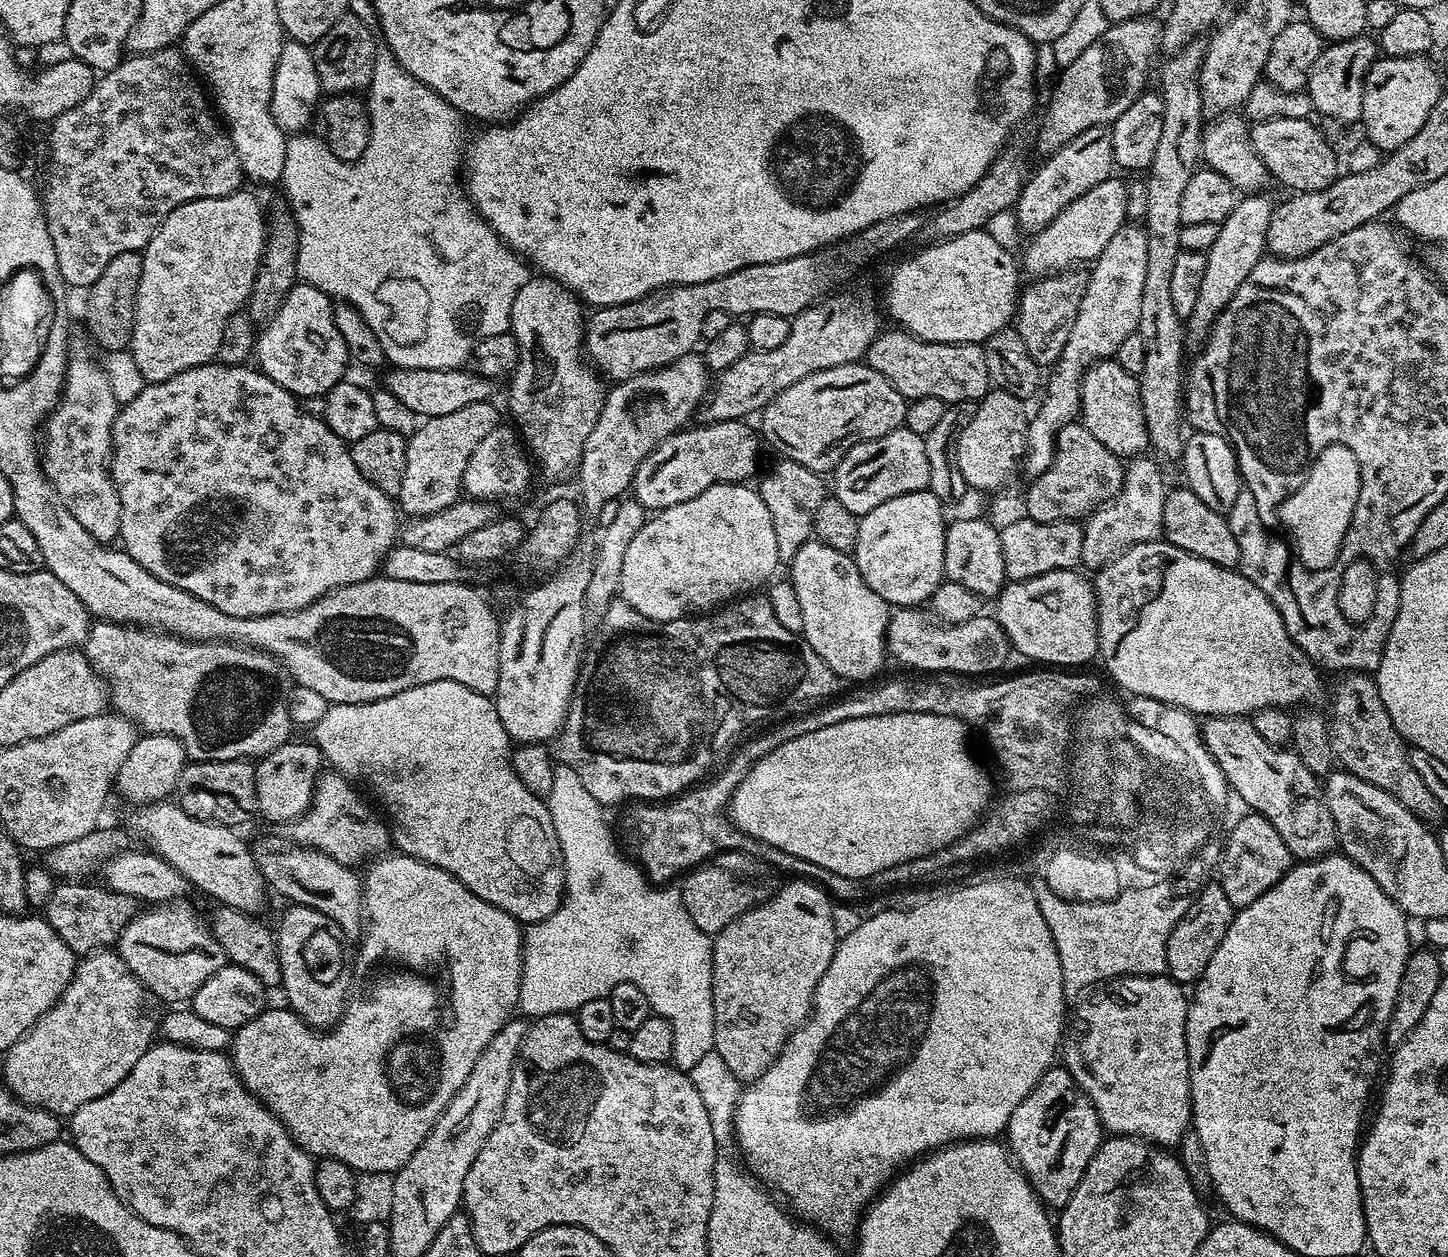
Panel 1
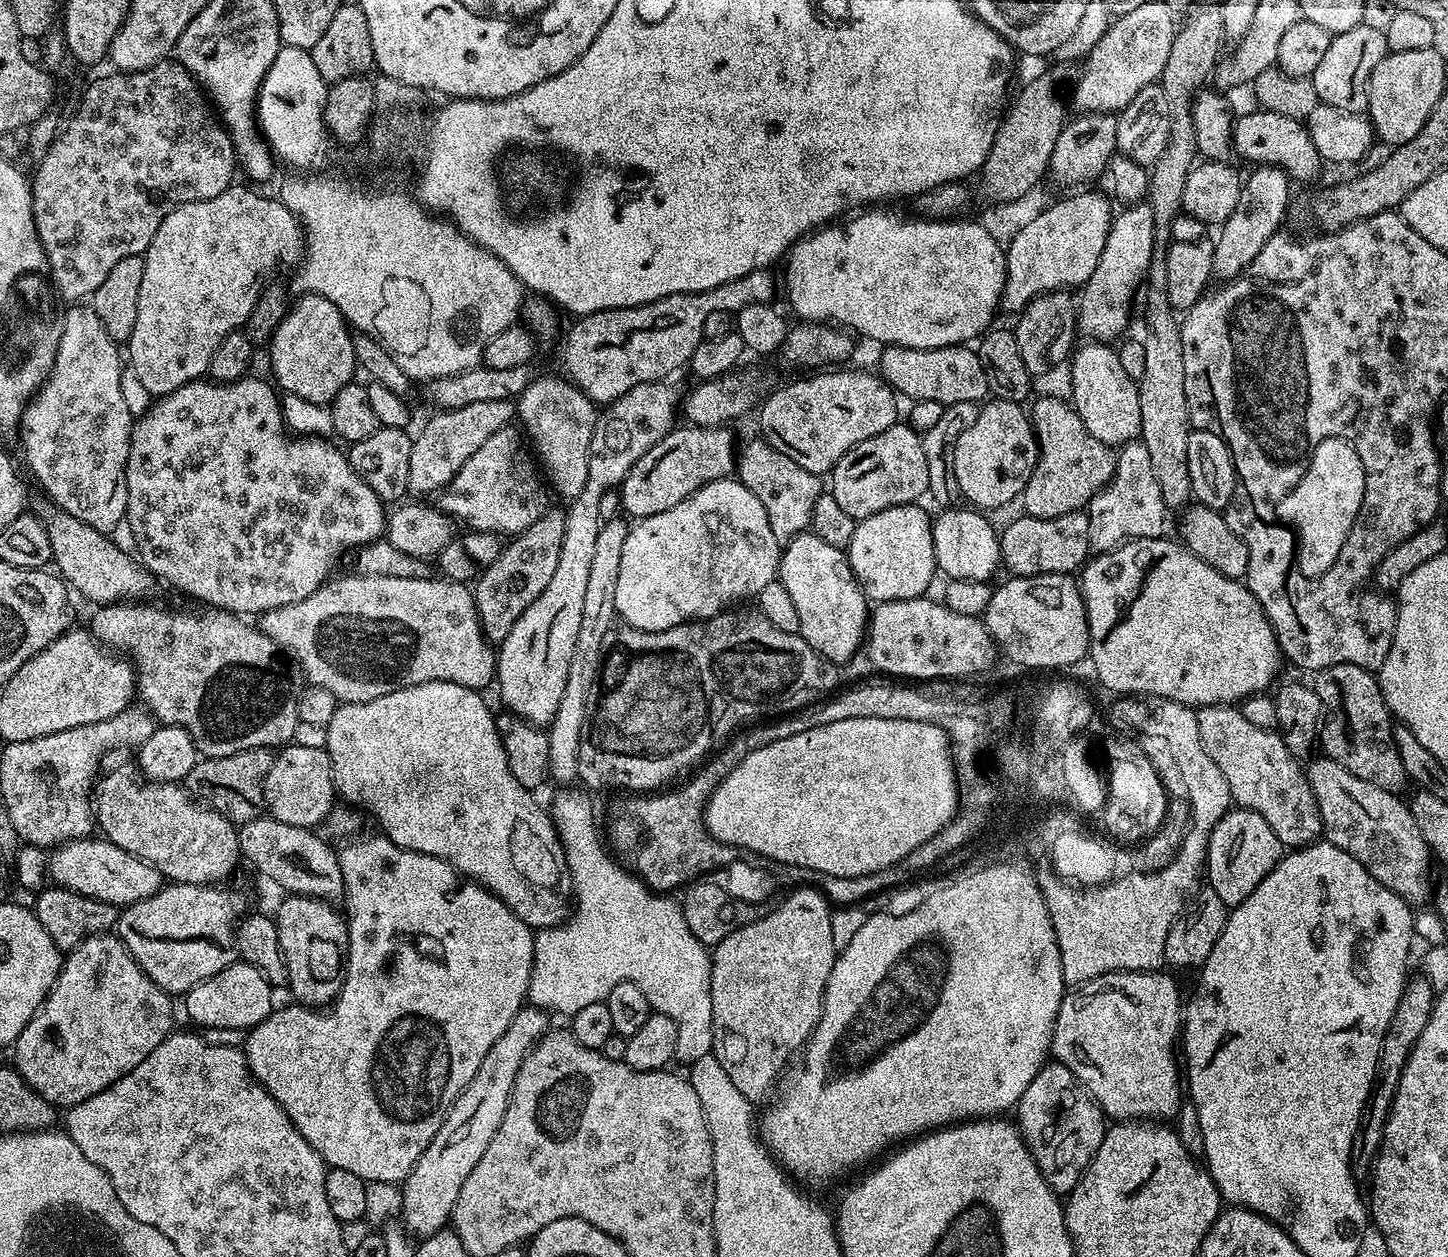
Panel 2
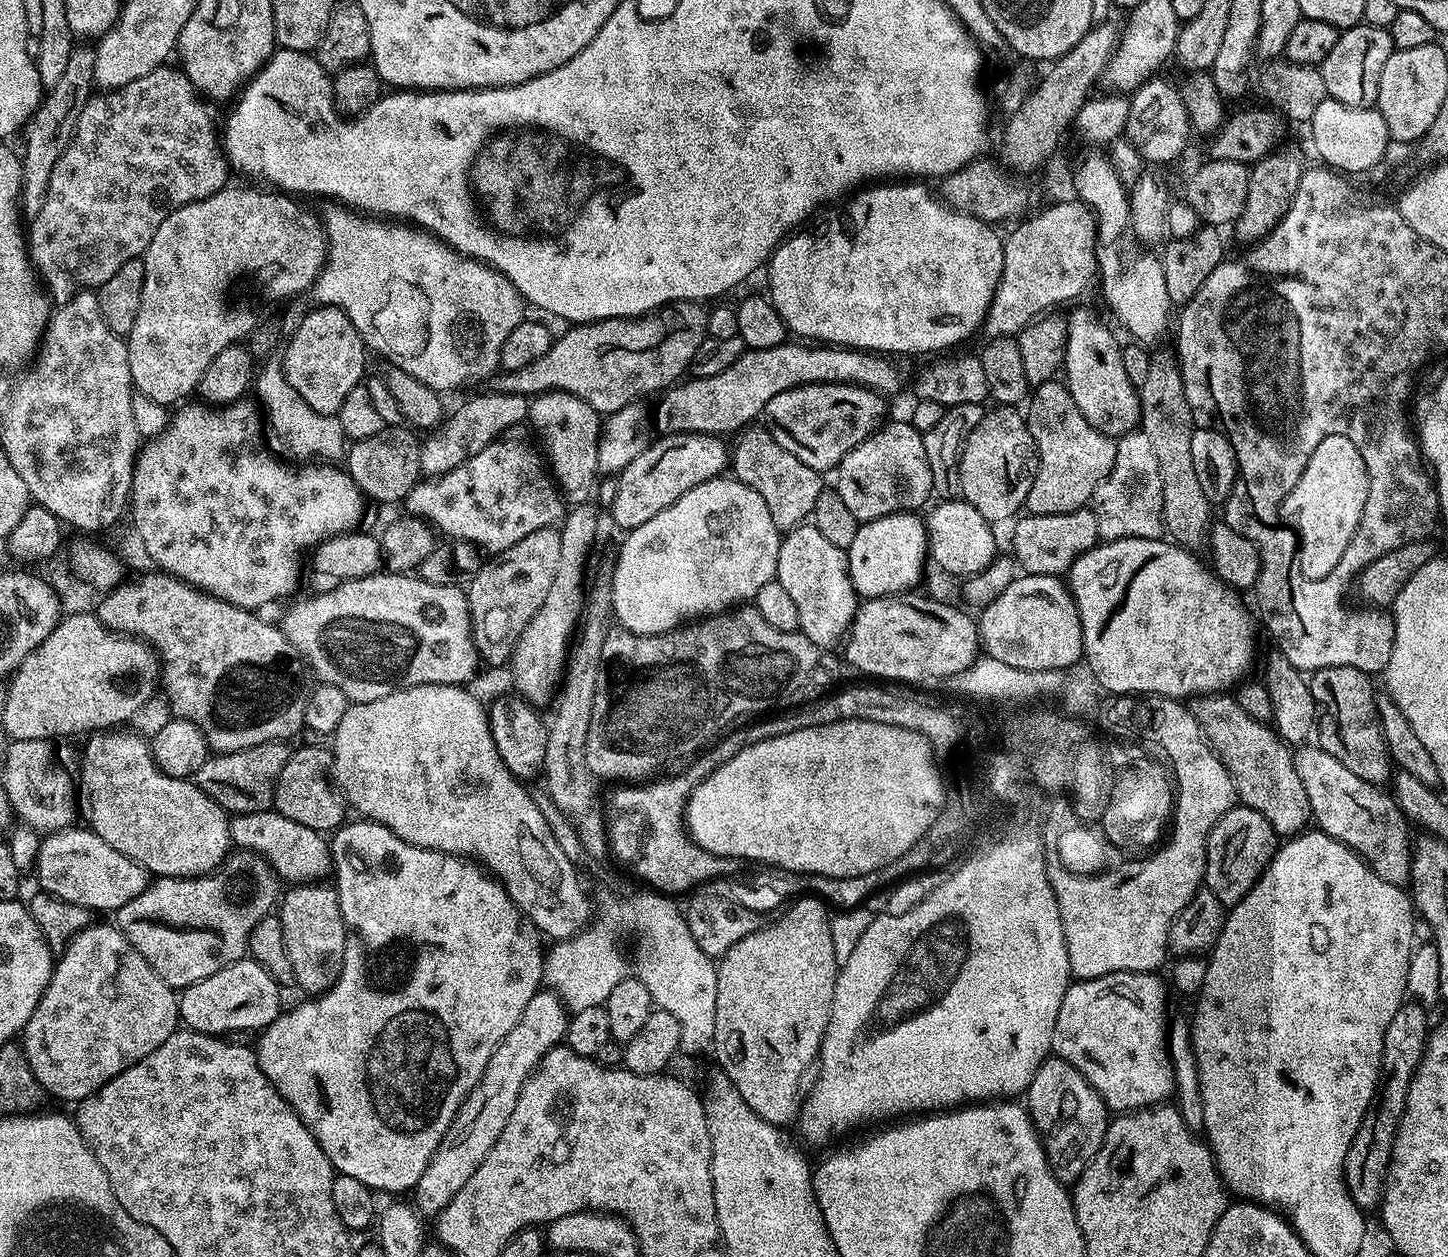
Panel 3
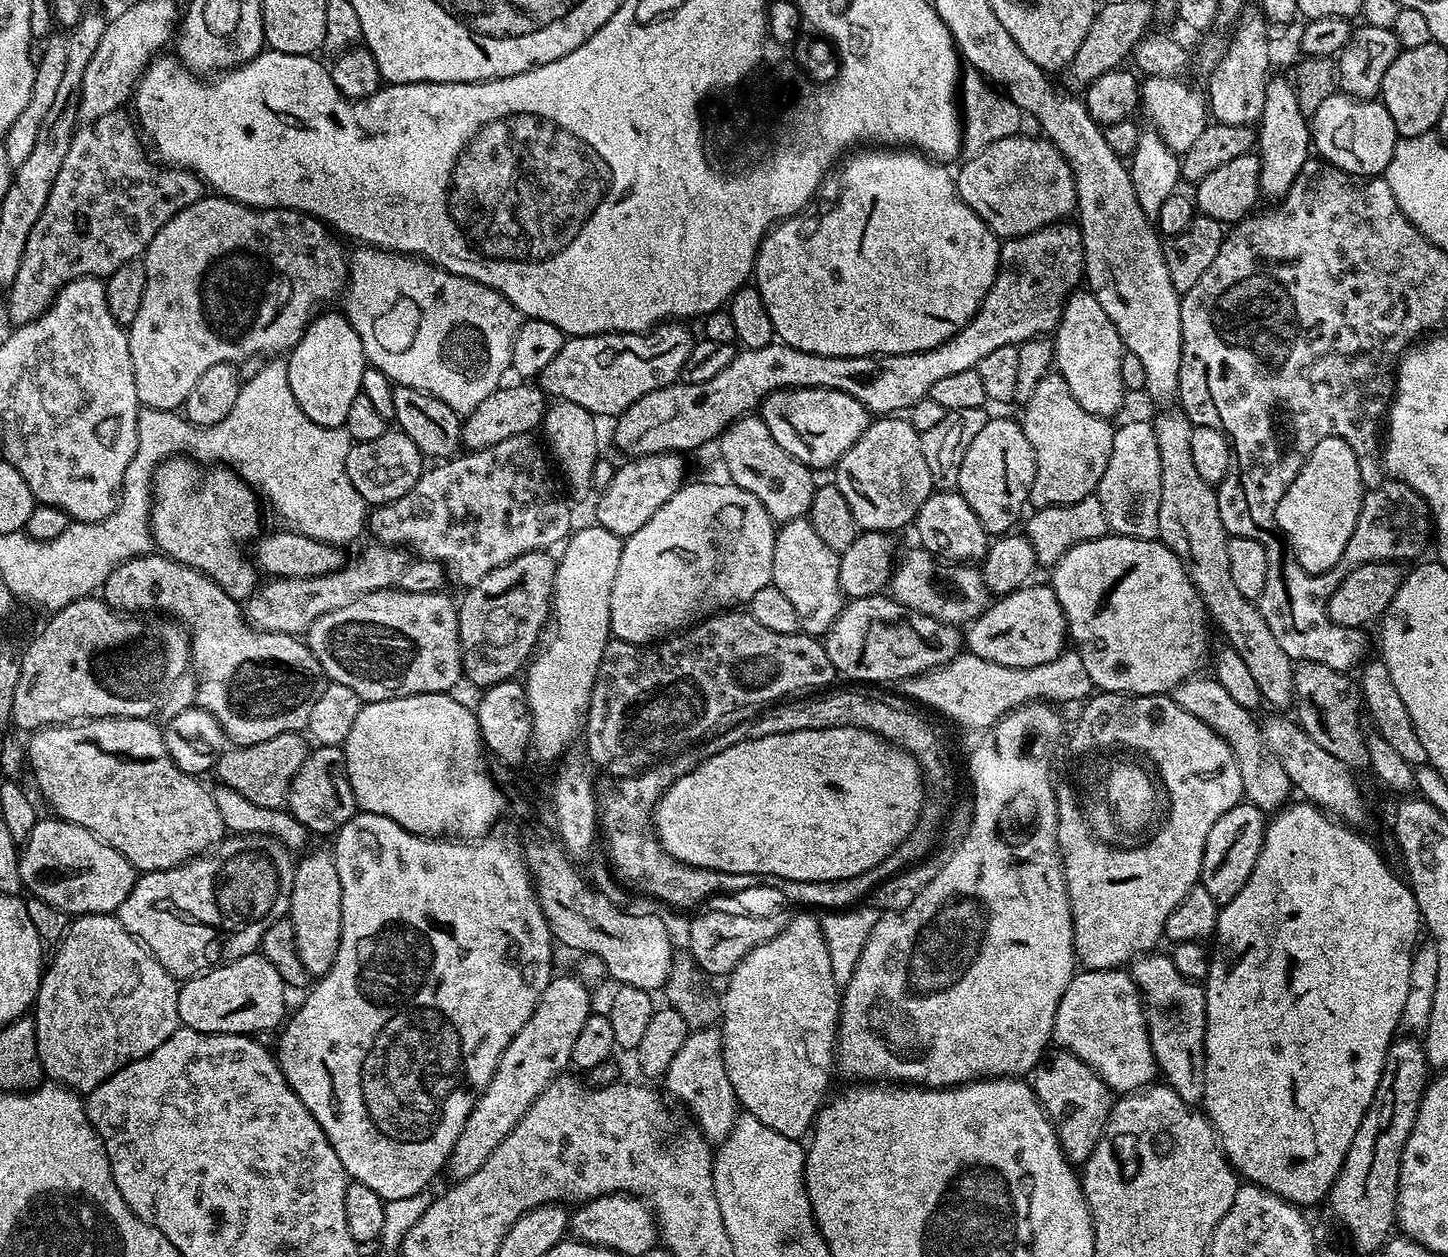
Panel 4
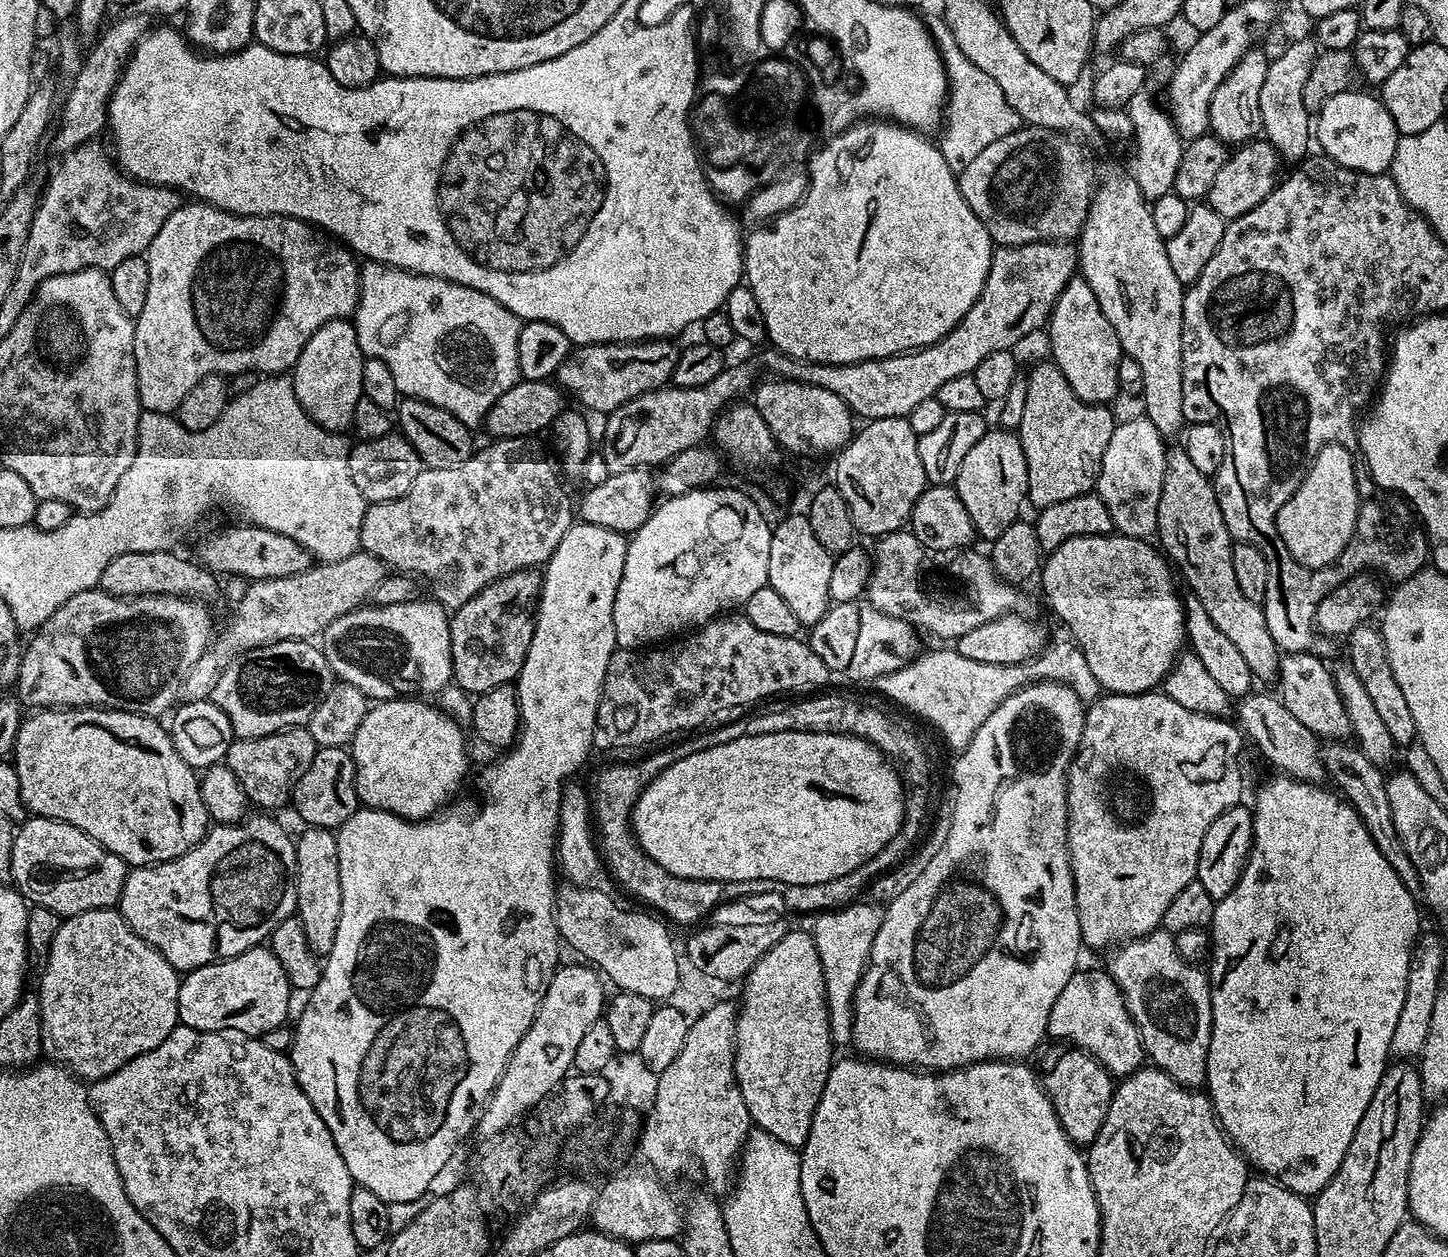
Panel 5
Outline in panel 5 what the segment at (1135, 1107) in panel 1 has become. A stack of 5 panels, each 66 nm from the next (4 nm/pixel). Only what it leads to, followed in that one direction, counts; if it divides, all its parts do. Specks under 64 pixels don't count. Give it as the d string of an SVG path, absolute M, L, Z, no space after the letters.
M1076 971L1066 982L1066 990L1058 994L1054 1010L1050 1010L1048 1036L1057 1036L1060 1040L1069 1040L1069 1045L1079 1051L1088 1052L1113 1078L1123 1078L1136 1072L1145 1063L1143 1042L1138 1034L1138 1026L1126 1010L1124 993L1109 976L1107 971Z

